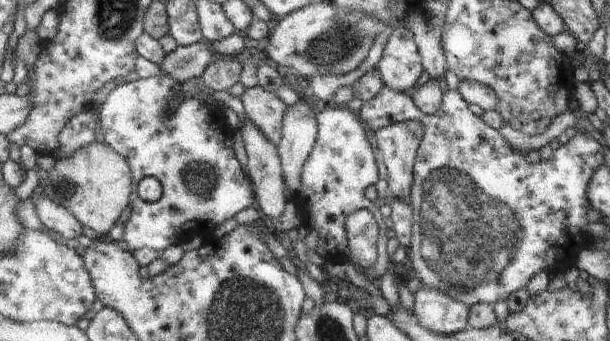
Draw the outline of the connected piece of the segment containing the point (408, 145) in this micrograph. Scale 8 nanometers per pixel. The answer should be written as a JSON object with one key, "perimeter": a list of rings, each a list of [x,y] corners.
{"perimeter":[[[407,120],[398,124],[391,124],[389,127],[375,131],[376,147],[380,150],[382,161],[386,167],[388,193],[393,200],[412,203],[412,186],[414,185],[414,165],[418,149],[424,138],[424,125],[419,120]]]}

